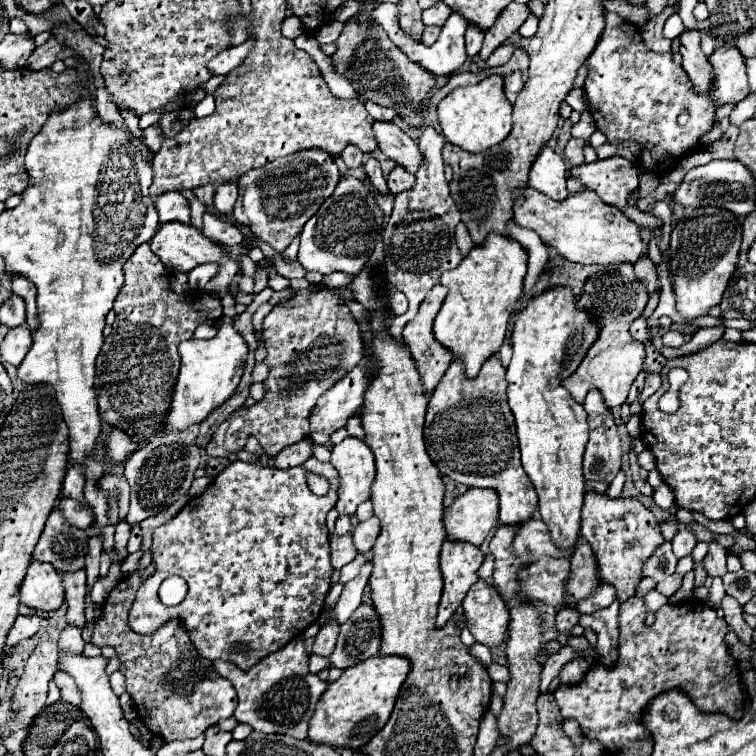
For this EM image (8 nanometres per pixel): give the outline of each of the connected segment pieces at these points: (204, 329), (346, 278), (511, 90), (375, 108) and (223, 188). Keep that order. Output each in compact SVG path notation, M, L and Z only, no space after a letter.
M201 324L194 331L195 339L211 339L216 336L218 328L216 325Z
M336 271L336 273L332 273L332 275L326 275L326 277L322 279L322 285L328 287L328 289L340 289L340 287L346 287L348 283L350 283L350 275L340 273L340 271Z
M508 75L506 79L504 79L504 93L506 93L506 99L510 101L510 103L514 103L514 99L516 99L516 95L522 91L522 87L524 87L524 81L522 81L522 77L520 75Z
M367 100L364 106L374 120L391 121L397 114L392 108L387 108Z
M228 183L228 185L220 185L214 193L214 207L220 211L220 213L226 213L230 215L232 213L232 207L236 203L236 197L238 197L238 187L236 183Z

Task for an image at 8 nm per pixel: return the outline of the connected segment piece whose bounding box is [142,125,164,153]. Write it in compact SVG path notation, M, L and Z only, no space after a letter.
M152 125L152 127L144 129L144 139L142 139L142 141L146 143L148 149L156 153L159 151L164 138L160 137L160 133L156 133L156 125Z

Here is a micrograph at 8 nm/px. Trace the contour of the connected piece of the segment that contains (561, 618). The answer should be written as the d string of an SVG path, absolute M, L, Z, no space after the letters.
M562 607L556 615L556 627L560 633L568 633L578 623L580 613L574 607Z

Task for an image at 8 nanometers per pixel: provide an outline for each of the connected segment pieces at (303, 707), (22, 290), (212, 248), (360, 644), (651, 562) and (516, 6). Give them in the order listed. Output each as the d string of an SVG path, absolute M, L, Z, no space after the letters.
M294 639L284 649L260 659L248 671L242 671L228 661L214 661L214 669L218 671L218 675L232 681L238 693L238 707L234 711L234 717L240 723L248 723L254 731L282 733L296 739L308 739L308 723L328 683L320 681L318 675L306 673L304 653L304 641Z
M14 275L12 277L12 291L26 301L26 315L28 315L26 323L30 329L36 329L36 287L26 277Z
M164 223L156 235L152 237L150 241L150 247L152 251L160 257L160 261L174 273L186 273L188 269L194 269L196 265L202 265L202 263L216 263L218 265L218 273L212 277L212 281L208 281L206 285L206 291L218 299L226 297L230 291L228 291L228 285L232 283L232 279L236 277L238 273L238 261L226 253L218 243L212 243L208 241L200 229L196 229L194 225L184 225L184 223Z
M360 605L354 615L340 627L338 643L328 657L330 667L346 669L368 657L378 655L382 643L382 625L372 605Z
M664 541L654 553L652 557L648 557L644 561L644 567L642 567L642 573L652 577L656 583L664 581L668 575L674 573L674 567L676 567L676 557L670 549L670 541Z
M510 3L496 19L496 23L484 31L484 45L480 49L480 57L488 59L490 53L500 45L500 41L506 41L514 31L518 31L518 27L526 21L526 17L530 15L528 5L520 5L520 3Z

